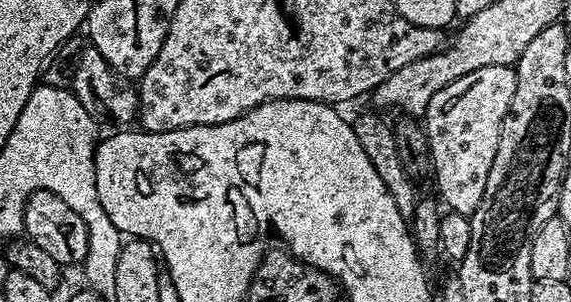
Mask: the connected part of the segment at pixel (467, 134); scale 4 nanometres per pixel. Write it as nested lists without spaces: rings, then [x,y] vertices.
[[[486,66],[453,80],[453,84],[441,88],[441,92],[429,100],[425,115],[429,166],[433,174],[435,170],[438,201],[450,213],[470,216],[481,204],[514,87],[515,71],[512,67]]]

